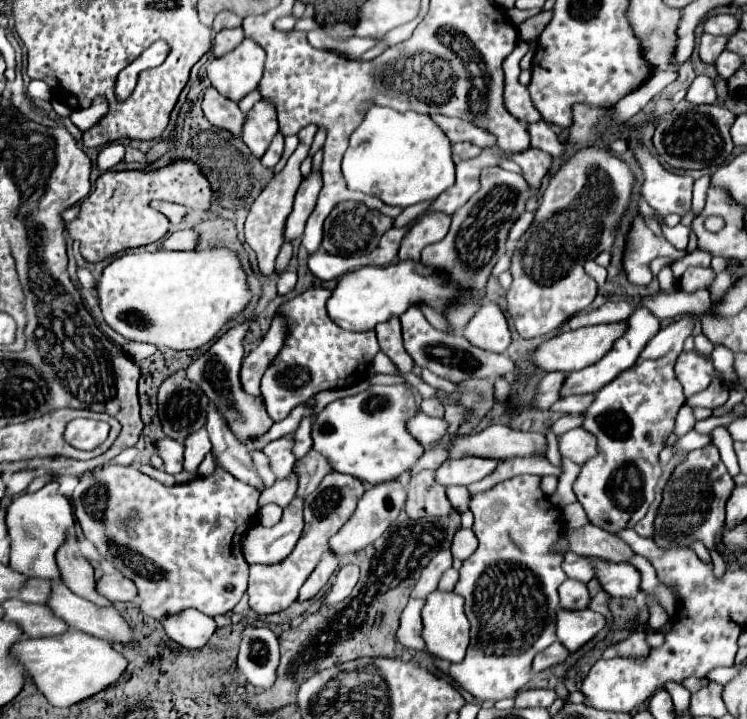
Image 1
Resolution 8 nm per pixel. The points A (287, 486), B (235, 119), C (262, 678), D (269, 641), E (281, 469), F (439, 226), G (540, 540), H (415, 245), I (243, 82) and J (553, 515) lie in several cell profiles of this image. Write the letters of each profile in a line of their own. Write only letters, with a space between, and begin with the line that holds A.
A
B
C D
E
F H
G J
I

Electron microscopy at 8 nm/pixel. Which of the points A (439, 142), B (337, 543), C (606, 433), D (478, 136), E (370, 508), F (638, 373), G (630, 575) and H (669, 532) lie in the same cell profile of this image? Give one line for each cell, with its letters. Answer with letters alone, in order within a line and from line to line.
A
B E
C F
D
G
H

